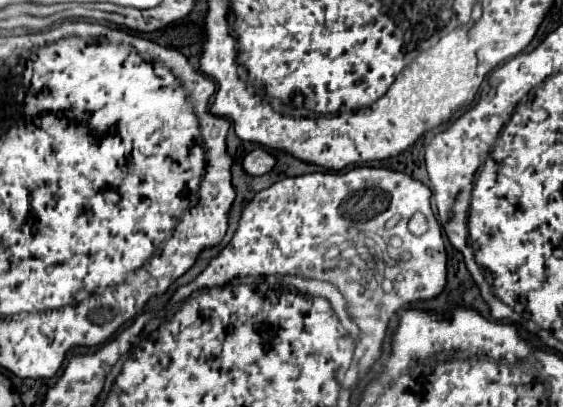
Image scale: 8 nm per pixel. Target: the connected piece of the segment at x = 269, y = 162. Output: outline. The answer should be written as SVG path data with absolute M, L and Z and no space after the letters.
M253 149L243 157L243 169L247 175L263 175L271 171L275 165L275 157L265 149Z

